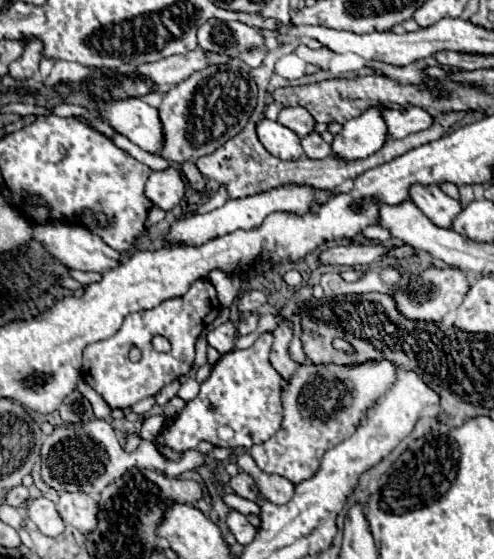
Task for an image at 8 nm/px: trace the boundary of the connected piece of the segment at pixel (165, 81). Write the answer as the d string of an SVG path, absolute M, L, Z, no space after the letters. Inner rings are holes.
M196 48L192 52L180 54L180 56L168 56L154 64L142 64L136 68L136 72L128 72L126 76L146 76L152 80L162 92L170 90L174 84L186 80L194 72L210 66L210 64L222 64L228 62L228 54L216 54L202 48Z

